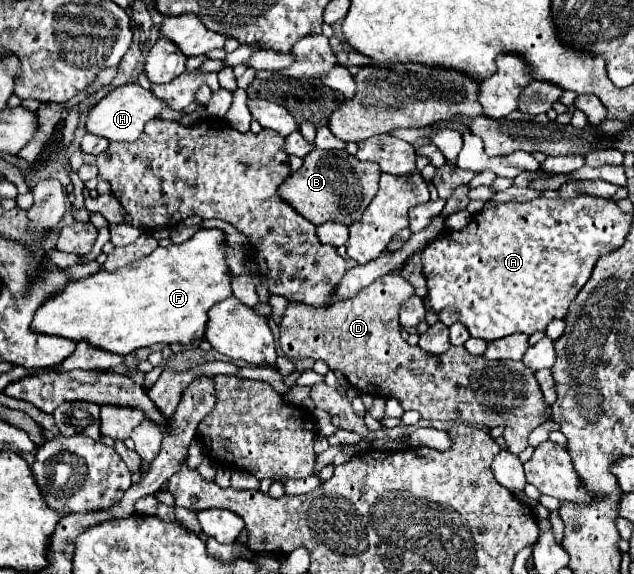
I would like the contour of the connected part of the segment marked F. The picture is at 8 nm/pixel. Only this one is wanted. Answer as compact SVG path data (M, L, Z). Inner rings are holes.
M198 229L194 237L184 243L174 243L170 247L158 247L148 257L130 263L118 271L98 271L96 275L72 281L62 293L48 299L34 315L32 329L36 333L58 335L74 341L90 341L94 347L128 355L140 347L150 347L154 343L180 343L188 345L200 341L206 335L208 309L226 297L232 297L232 277L226 261L226 235L220 229Z

